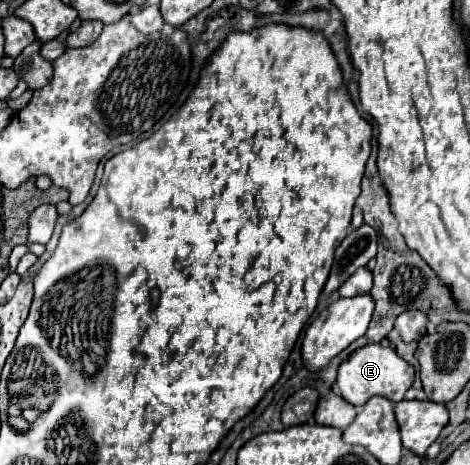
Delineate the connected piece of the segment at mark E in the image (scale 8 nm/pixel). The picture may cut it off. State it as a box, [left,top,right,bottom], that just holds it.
[336,344,414,406]

